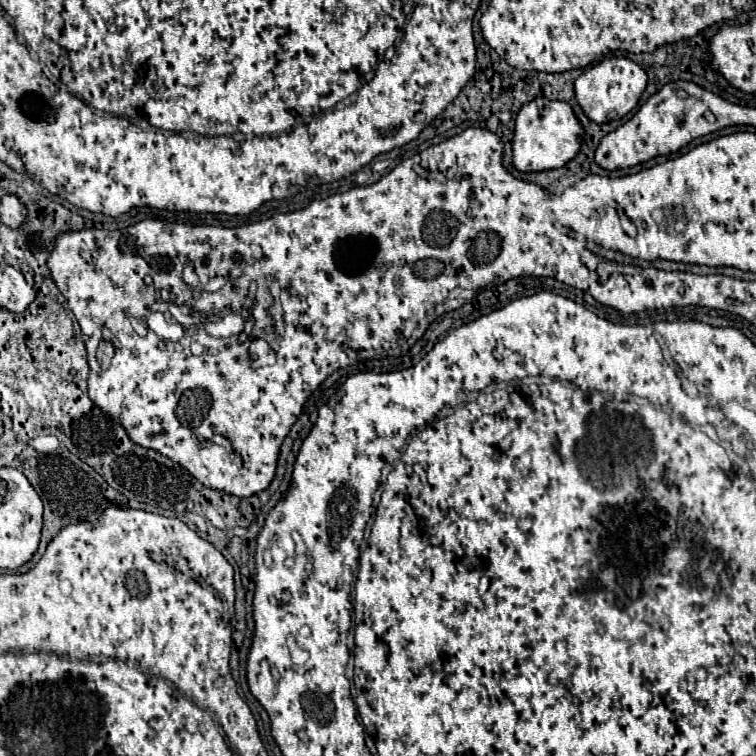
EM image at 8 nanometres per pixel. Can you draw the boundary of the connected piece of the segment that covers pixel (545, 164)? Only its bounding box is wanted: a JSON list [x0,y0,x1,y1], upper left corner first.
[513,99,585,173]

